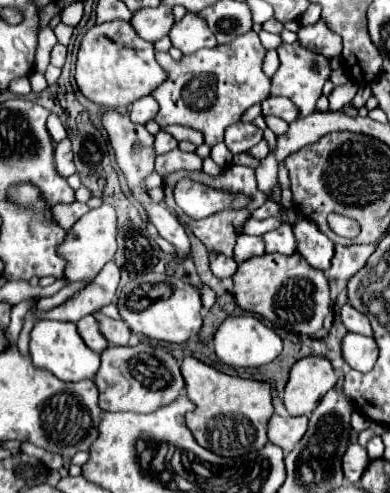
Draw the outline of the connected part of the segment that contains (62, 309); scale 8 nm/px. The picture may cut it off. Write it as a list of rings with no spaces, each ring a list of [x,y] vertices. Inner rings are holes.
[[[108,262],[102,272],[90,282],[84,290],[74,294],[74,300],[68,300],[66,304],[60,304],[52,308],[50,312],[36,312],[36,318],[50,318],[50,320],[66,320],[66,322],[78,322],[82,316],[100,310],[102,306],[108,306],[118,288],[120,280],[120,268],[114,262]]]

